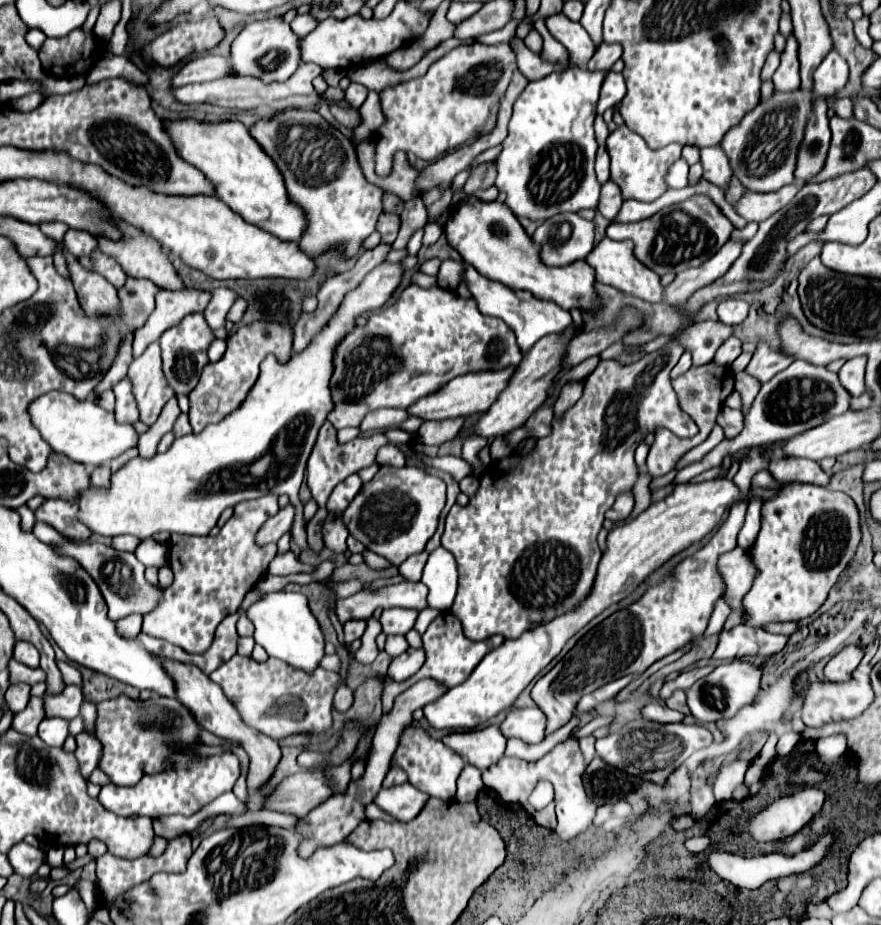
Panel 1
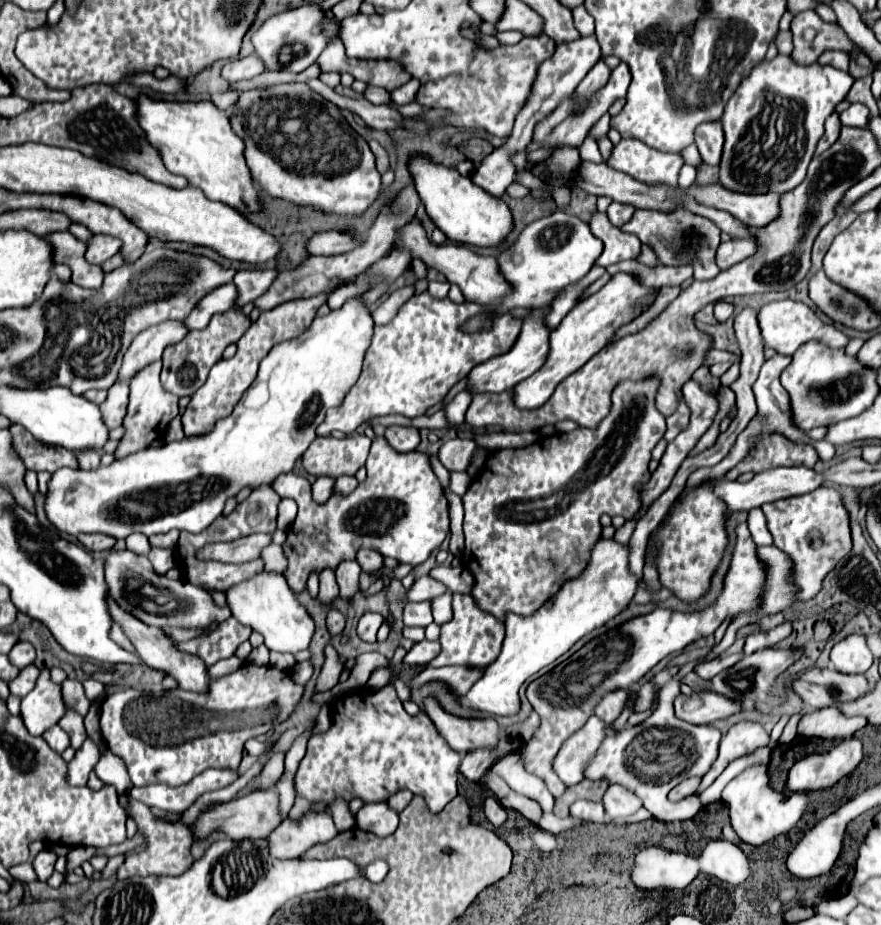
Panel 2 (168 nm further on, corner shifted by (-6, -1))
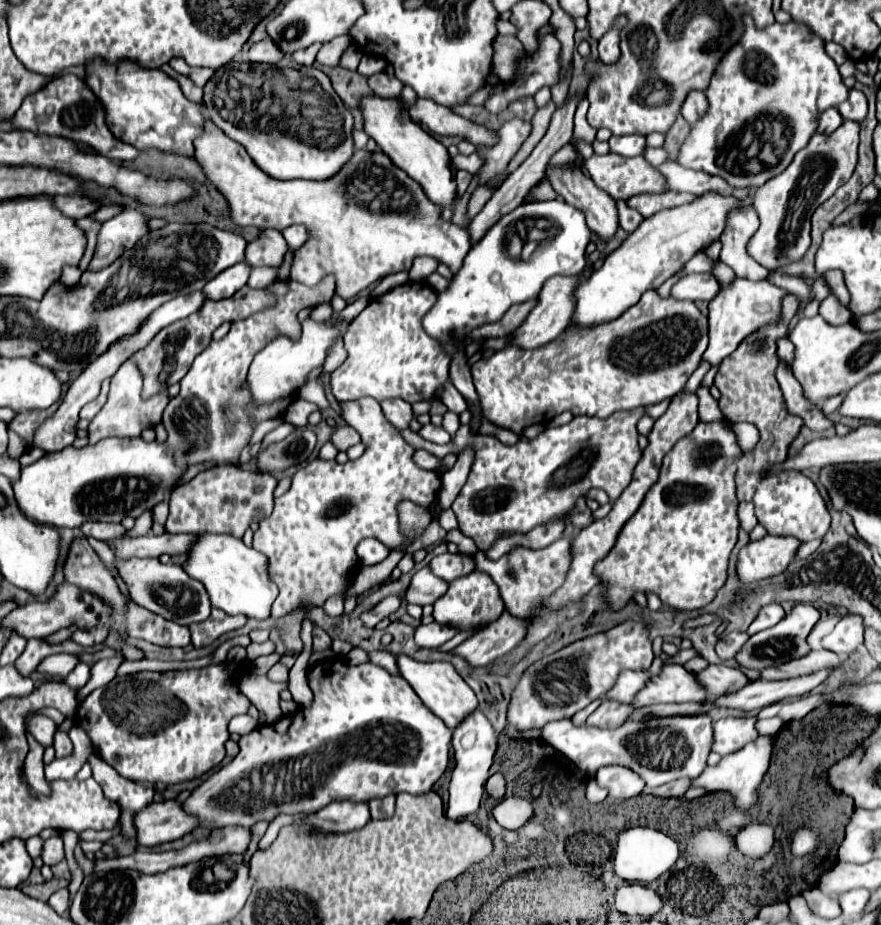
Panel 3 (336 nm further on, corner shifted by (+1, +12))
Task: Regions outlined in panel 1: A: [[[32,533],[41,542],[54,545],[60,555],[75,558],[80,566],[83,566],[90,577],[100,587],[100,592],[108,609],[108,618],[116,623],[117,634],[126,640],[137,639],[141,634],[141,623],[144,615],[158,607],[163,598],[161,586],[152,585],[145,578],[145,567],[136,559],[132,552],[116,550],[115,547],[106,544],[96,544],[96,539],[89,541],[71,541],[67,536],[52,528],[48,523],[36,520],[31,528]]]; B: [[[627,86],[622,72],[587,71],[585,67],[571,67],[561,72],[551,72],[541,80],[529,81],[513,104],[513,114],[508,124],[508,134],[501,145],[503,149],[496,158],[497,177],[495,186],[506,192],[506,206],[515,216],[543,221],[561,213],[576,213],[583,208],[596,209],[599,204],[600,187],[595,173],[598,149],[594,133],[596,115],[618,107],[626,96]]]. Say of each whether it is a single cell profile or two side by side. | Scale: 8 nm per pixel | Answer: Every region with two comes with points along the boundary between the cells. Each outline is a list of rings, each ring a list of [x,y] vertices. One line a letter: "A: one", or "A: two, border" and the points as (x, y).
A: two, border (142, 617), (138, 613), (132, 613), (115, 622)
B: two, border (607, 73), (603, 77), (595, 102), (594, 111), (597, 114)

